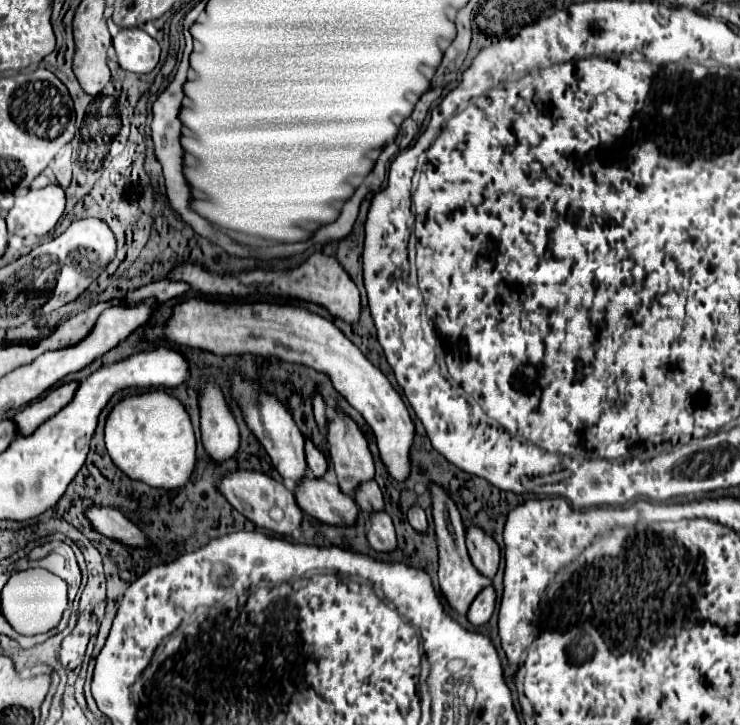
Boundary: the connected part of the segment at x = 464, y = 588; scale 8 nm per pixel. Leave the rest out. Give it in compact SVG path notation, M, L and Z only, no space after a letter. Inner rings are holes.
M432 485L432 517L434 517L434 527L436 527L436 539L438 539L438 551L440 551L440 567L438 567L438 581L440 581L440 591L446 597L448 605L458 613L458 615L466 615L468 607L472 605L474 597L488 587L492 581L478 575L468 551L466 551L466 543L464 543L464 525L458 513L458 507L454 505L454 501L450 499L450 495L438 487Z

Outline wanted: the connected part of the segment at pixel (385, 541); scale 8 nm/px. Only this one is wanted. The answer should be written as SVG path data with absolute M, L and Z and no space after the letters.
M380 511L380 513L372 513L368 517L370 527L368 527L368 541L372 545L374 551L378 553L390 553L398 547L396 543L396 531L392 525L392 519Z

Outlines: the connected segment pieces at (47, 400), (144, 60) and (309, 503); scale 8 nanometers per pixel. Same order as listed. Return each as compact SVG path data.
M76 381L64 383L56 389L52 389L46 397L36 399L34 403L30 403L22 411L18 411L12 419L18 421L18 429L22 429L22 435L34 433L46 419L54 417L62 407L66 407L72 401L76 389L78 389Z
M138 27L120 29L114 37L114 49L118 53L120 67L132 73L150 73L160 59L158 41Z
M304 477L302 485L294 489L300 509L328 525L350 527L356 525L358 505L352 497L344 495L338 485L328 483L326 479Z

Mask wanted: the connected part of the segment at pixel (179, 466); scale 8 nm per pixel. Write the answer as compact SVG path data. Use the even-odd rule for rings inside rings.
M146 389L122 397L106 417L106 449L114 465L130 479L154 489L184 487L196 465L196 437L186 407L164 389Z

